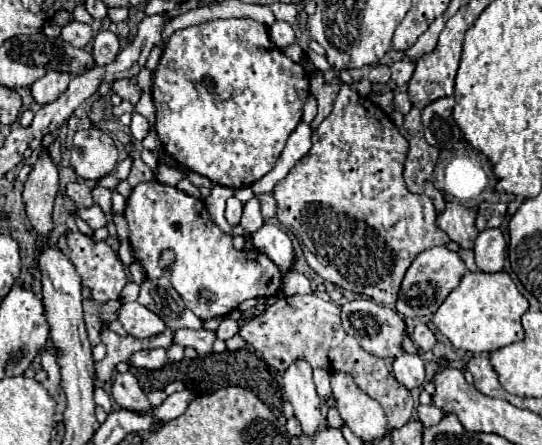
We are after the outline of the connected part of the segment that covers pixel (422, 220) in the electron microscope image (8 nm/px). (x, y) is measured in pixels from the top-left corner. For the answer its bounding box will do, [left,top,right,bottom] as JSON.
[272,84,450,306]

